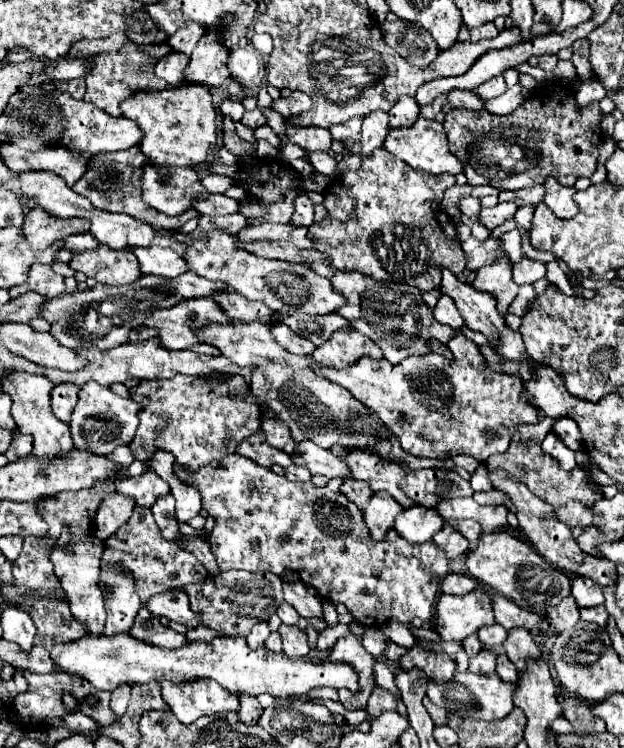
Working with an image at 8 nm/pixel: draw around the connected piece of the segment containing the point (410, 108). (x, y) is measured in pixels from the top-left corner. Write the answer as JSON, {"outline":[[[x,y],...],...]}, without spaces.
{"outline":[[[402,96],[388,112],[390,126],[392,128],[410,128],[418,120],[418,112],[420,112],[420,106],[416,104],[416,100],[410,96]]]}

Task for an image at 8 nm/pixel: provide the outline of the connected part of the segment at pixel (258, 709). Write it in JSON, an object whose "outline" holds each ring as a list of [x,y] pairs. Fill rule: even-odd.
{"outline":[[[240,694],[240,708],[238,708],[238,716],[244,724],[252,726],[258,722],[260,714],[262,714],[262,706],[258,704],[256,696],[248,696],[248,694]]]}

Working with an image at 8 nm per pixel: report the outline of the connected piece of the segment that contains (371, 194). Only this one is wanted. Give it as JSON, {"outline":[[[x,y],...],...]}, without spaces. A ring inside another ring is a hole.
{"outline":[[[378,148],[372,156],[362,158],[360,170],[344,172],[340,184],[328,184],[326,196],[334,194],[336,202],[322,202],[328,214],[322,222],[314,222],[308,228],[308,236],[314,242],[314,248],[328,256],[328,262],[336,270],[356,270],[368,274],[376,280],[396,282],[396,284],[410,284],[420,288],[422,292],[430,292],[440,288],[440,274],[442,270],[450,270],[452,274],[460,274],[466,268],[466,258],[460,248],[460,240],[456,234],[450,216],[442,212],[440,202],[444,190],[454,186],[454,176],[440,174],[432,176],[428,172],[416,172],[416,168],[408,168],[398,156],[392,156],[388,150]],[[398,224],[398,240],[388,242],[392,226]]]}

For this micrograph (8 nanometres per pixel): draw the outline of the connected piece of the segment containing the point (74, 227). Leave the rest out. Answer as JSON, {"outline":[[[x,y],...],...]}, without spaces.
{"outline":[[[34,208],[24,218],[22,230],[24,230],[28,244],[34,250],[44,250],[60,238],[90,230],[90,224],[88,224],[88,220],[82,220],[82,218],[64,220],[64,218],[58,218],[58,216],[44,212],[44,208]]]}

